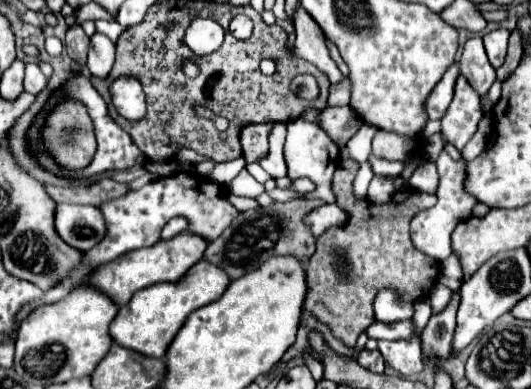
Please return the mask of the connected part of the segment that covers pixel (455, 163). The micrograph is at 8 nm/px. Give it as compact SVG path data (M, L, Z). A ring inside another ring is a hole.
M441 154L437 158L437 170L439 170L439 190L437 190L437 204L429 210L419 212L413 220L411 220L411 240L413 246L417 250L421 250L423 254L431 256L437 262L443 262L451 256L451 232L457 226L457 222L463 222L465 218L471 218L471 210L473 206L477 206L477 198L473 198L467 190L465 190L465 170L467 170L467 160L453 160L447 154Z

